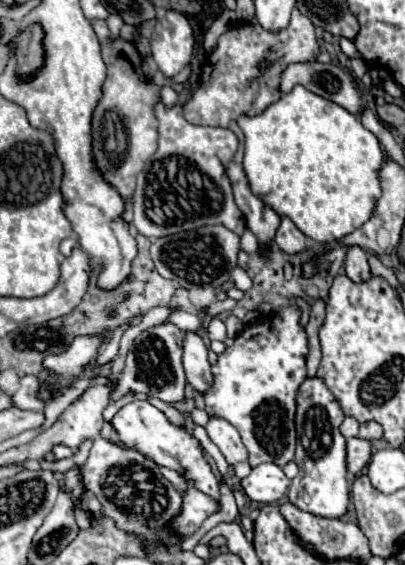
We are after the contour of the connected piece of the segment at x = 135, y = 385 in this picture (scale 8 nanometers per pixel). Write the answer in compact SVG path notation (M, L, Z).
M162 323L140 333L126 355L124 375L118 381L118 387L112 393L112 399L120 399L132 389L136 393L146 393L168 403L182 401L184 385L186 385L186 375L182 369L182 335L184 333L172 323Z

